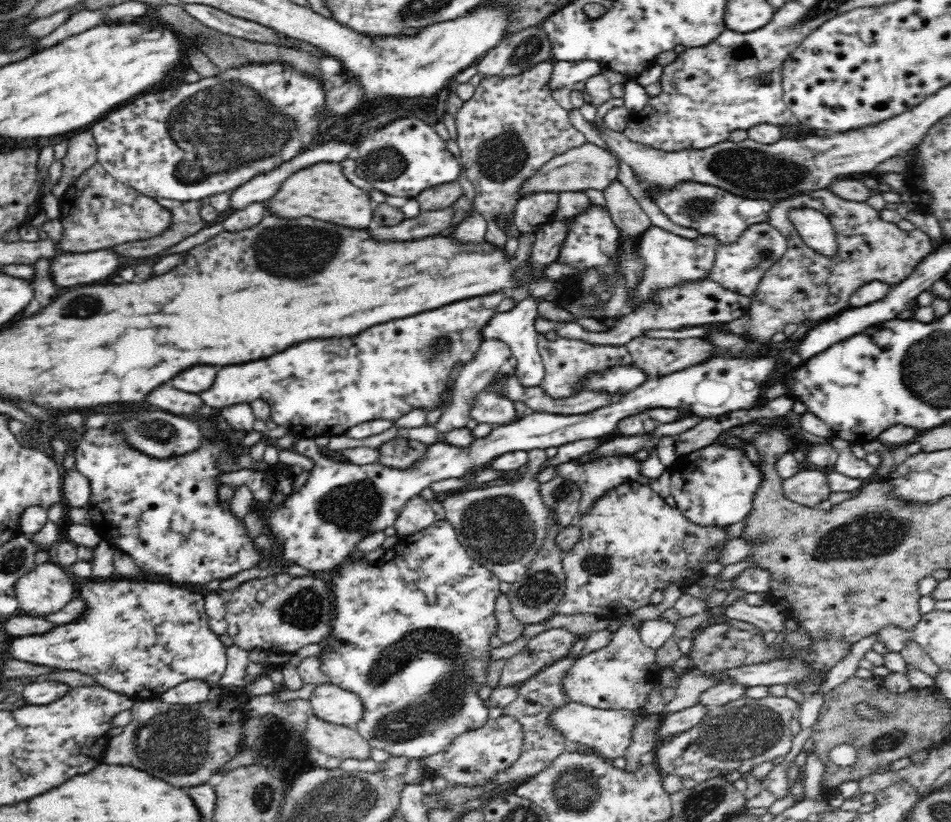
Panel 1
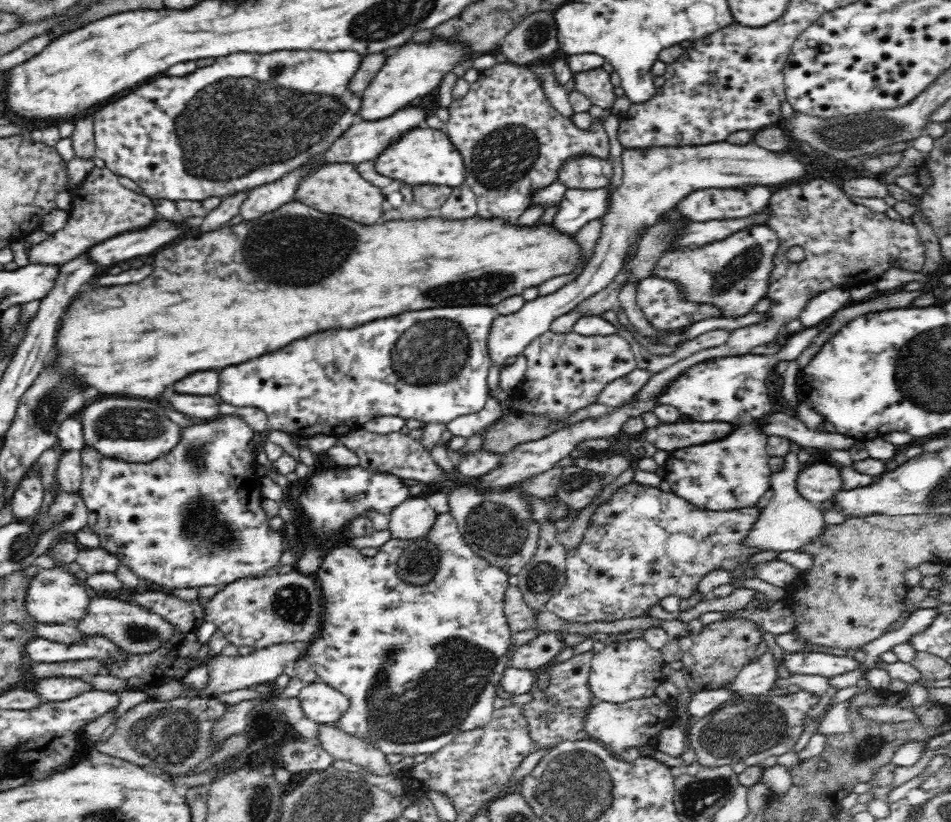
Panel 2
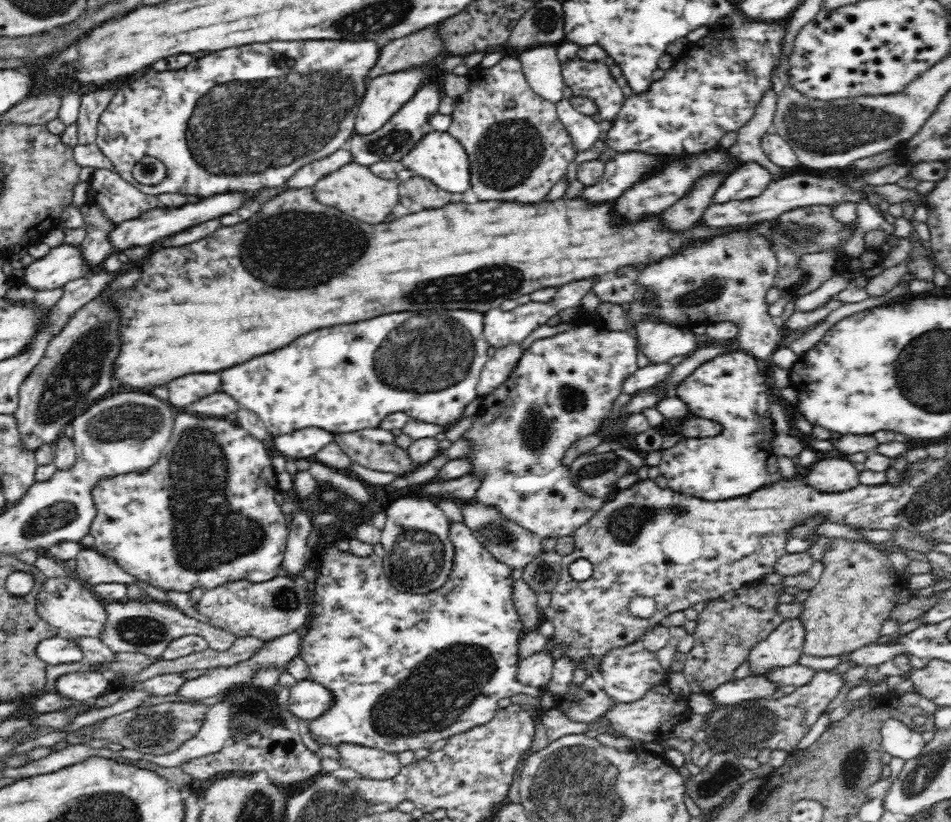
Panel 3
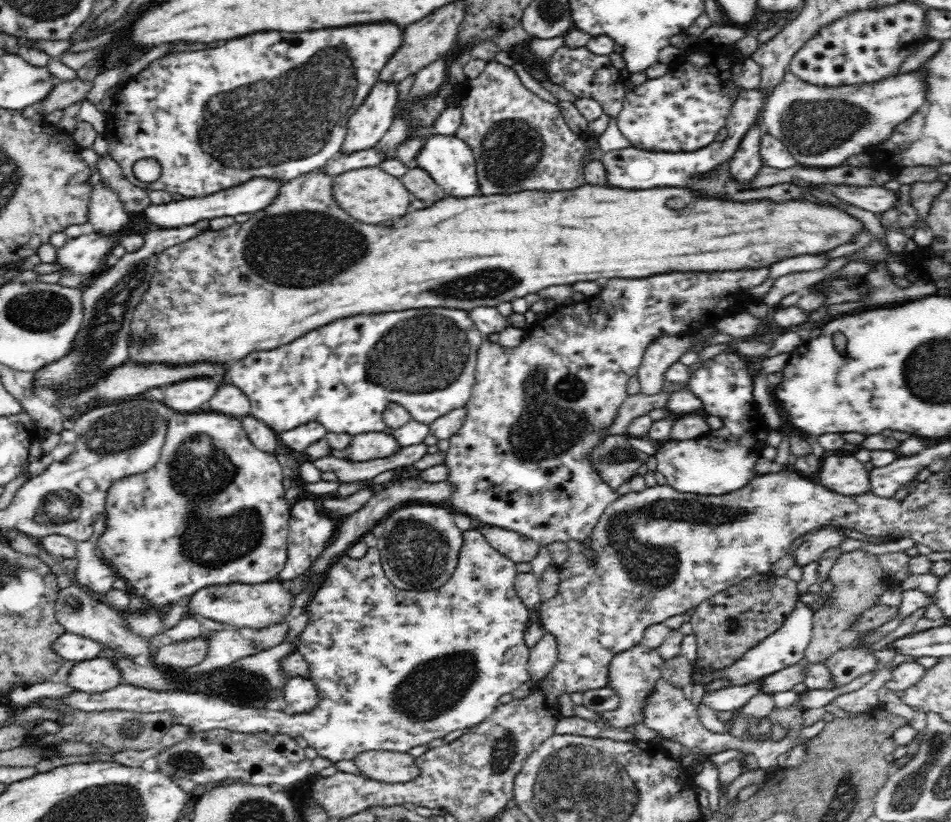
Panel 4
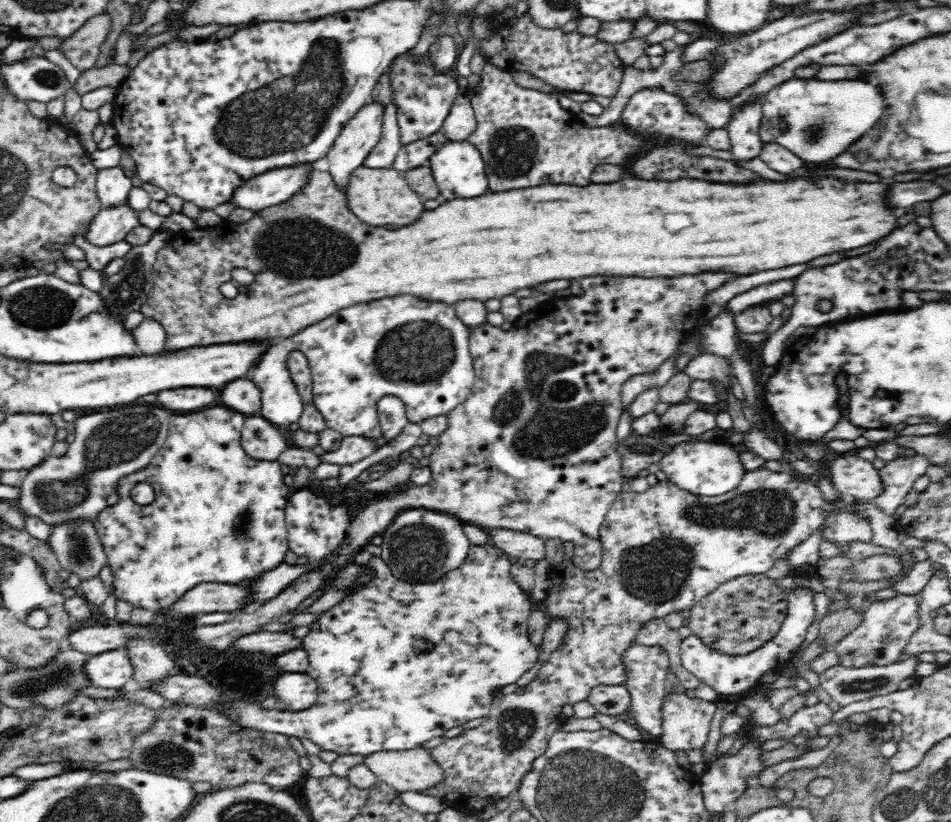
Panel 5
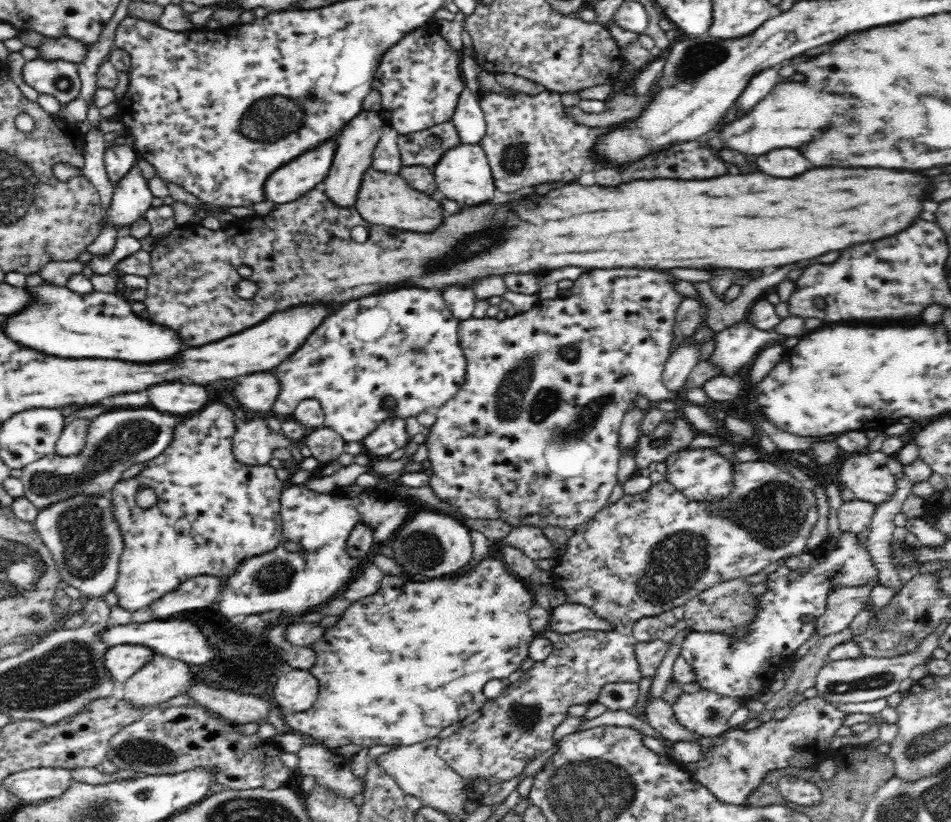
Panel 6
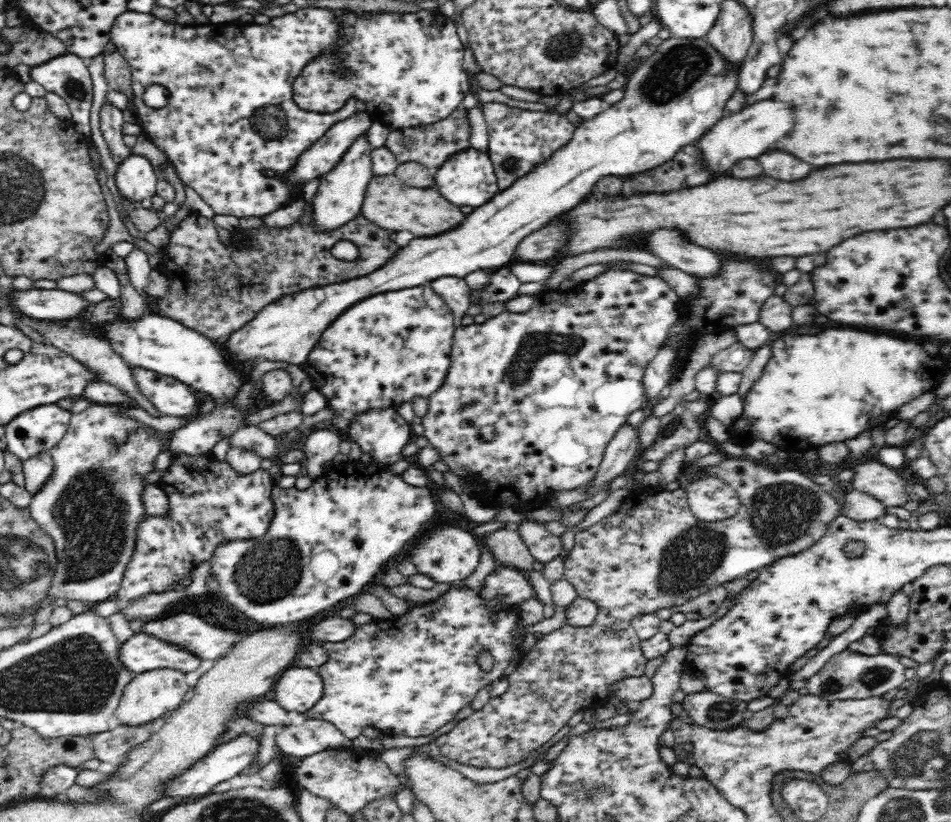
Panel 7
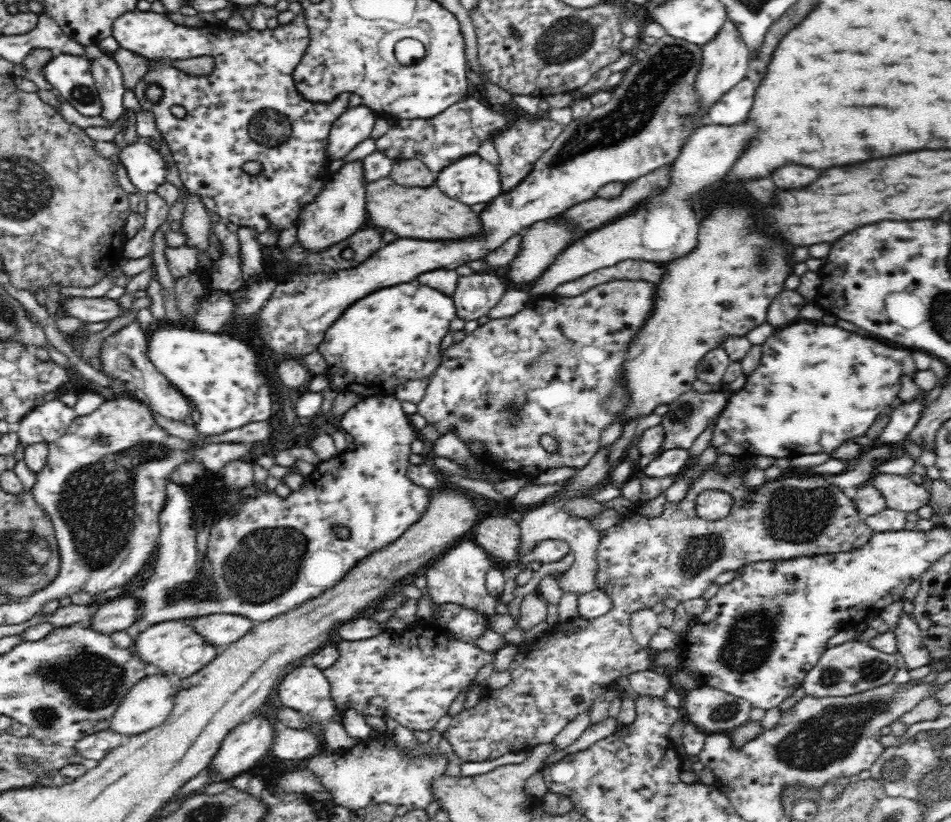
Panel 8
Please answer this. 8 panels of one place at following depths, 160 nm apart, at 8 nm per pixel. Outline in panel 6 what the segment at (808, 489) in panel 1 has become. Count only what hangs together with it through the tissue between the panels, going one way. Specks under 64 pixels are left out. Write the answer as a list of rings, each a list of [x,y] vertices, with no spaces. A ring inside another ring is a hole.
[[[882,451],[848,458],[838,470],[840,486],[852,490],[860,500],[875,505],[886,502],[896,492],[896,476],[888,469],[886,458]]]

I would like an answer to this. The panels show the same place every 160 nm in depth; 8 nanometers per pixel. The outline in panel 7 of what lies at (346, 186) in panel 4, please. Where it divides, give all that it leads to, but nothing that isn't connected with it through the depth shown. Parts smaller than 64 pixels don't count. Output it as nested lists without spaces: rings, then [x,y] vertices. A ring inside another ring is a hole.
[[[394,174],[374,176],[370,180],[361,214],[364,214],[368,220],[372,220],[374,224],[378,224],[380,228],[388,228],[394,232],[408,230],[414,236],[434,236],[450,228],[456,228],[464,220],[464,214],[454,204],[444,200],[436,190],[410,188],[402,184]]]

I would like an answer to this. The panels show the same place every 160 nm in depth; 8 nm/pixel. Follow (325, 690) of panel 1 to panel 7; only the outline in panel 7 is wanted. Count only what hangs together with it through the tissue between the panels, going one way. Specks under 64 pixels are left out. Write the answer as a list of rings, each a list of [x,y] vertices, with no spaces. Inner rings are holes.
[[[288,667],[276,680],[273,699],[284,710],[305,713],[322,698],[322,677],[311,668]]]

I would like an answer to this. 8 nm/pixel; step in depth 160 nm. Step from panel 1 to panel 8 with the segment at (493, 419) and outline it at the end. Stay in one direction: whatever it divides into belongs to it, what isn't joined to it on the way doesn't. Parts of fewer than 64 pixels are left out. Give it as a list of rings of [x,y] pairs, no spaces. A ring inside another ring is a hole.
[[[416,279],[408,284],[374,291],[374,294],[354,302],[331,324],[317,352],[326,361],[328,384],[339,392],[352,392],[361,399],[393,396],[397,386],[411,380],[431,378],[442,362],[444,343],[450,336],[450,322],[457,318],[453,298],[420,284]]]

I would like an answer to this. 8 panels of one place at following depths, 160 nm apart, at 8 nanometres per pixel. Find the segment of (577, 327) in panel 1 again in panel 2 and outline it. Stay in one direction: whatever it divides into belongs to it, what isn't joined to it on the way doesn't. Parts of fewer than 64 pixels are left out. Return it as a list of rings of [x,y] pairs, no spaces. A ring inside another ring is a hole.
[[[656,276],[644,278],[638,284],[638,307],[648,319],[648,323],[659,332],[678,332],[687,329],[700,320],[723,318],[720,307],[708,301],[696,303],[688,301],[684,289],[672,280]]]

